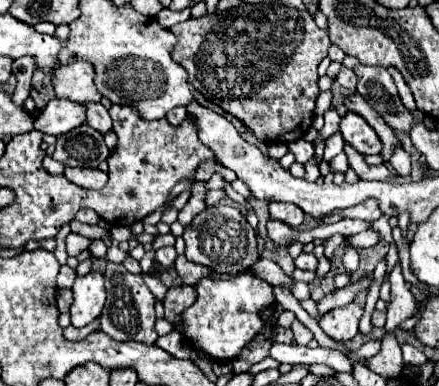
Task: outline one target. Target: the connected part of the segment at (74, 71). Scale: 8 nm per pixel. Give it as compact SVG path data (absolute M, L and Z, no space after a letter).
M87 62L59 66L53 78L55 94L75 102L99 102L103 94L95 88L95 68Z

